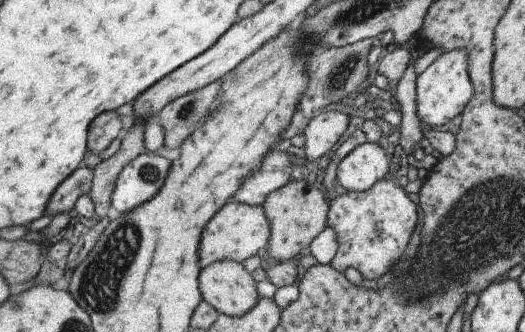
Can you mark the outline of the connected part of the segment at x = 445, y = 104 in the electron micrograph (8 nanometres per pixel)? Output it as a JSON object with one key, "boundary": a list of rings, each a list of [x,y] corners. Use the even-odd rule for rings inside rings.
{"boundary":[[[452,49],[436,57],[430,65],[426,66],[415,81],[416,113],[419,121],[426,123],[428,127],[438,127],[448,123],[460,114],[462,108],[472,97],[473,87],[466,71],[466,51],[464,49]]]}

